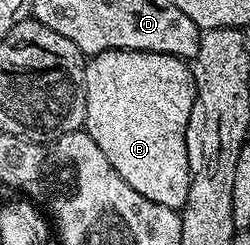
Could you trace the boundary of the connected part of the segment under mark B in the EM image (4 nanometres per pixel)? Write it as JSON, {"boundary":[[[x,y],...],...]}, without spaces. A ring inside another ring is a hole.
{"boundary":[[[109,50],[90,57],[86,61],[83,73],[85,74],[83,89],[87,103],[85,131],[93,138],[93,142],[97,142],[101,154],[105,154],[105,158],[109,158],[109,166],[113,166],[113,170],[117,170],[117,174],[121,174],[121,178],[125,178],[125,182],[129,182],[129,186],[133,186],[133,190],[137,190],[137,194],[149,198],[149,202],[161,202],[161,206],[169,206],[176,210],[182,209],[183,204],[189,198],[189,182],[191,181],[189,154],[185,146],[185,130],[189,126],[189,114],[193,114],[193,102],[195,101],[195,74],[192,65],[179,56],[170,56],[160,52]]]}

